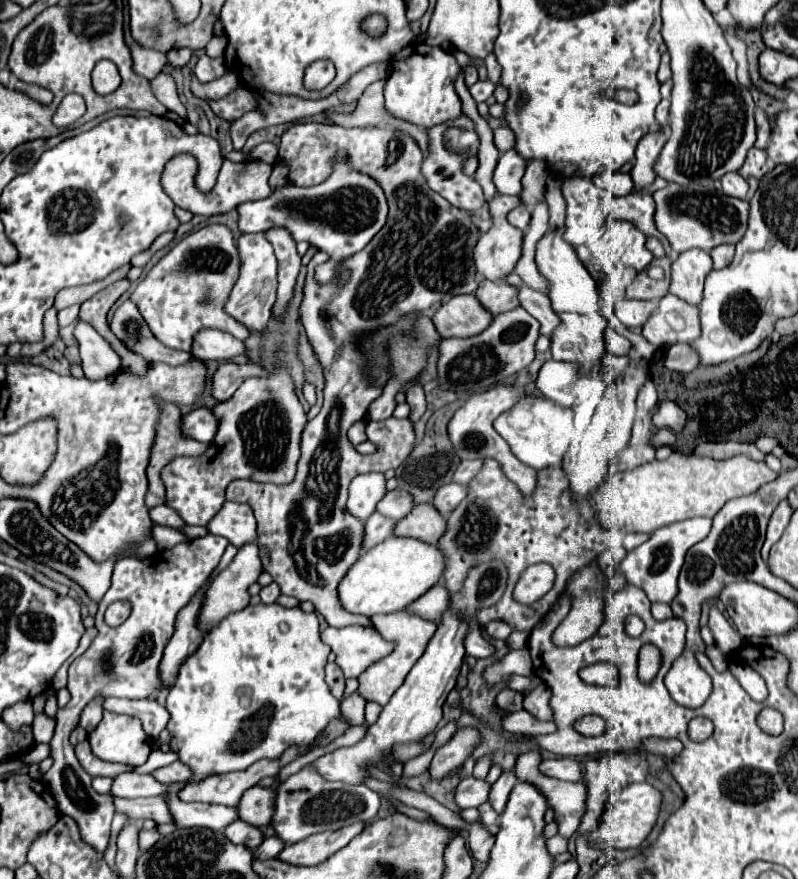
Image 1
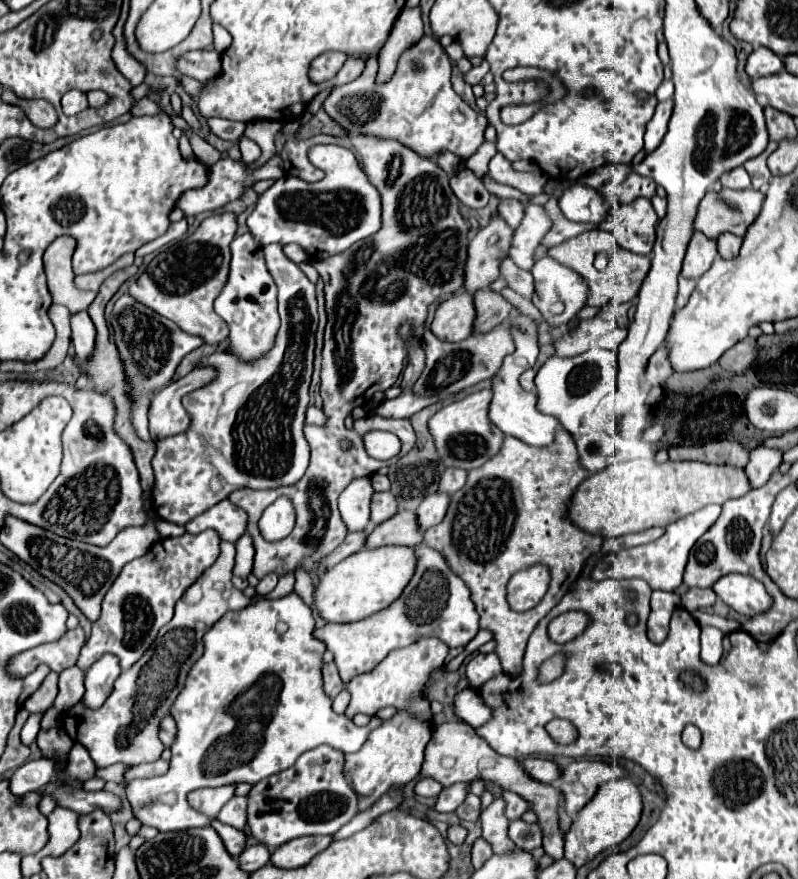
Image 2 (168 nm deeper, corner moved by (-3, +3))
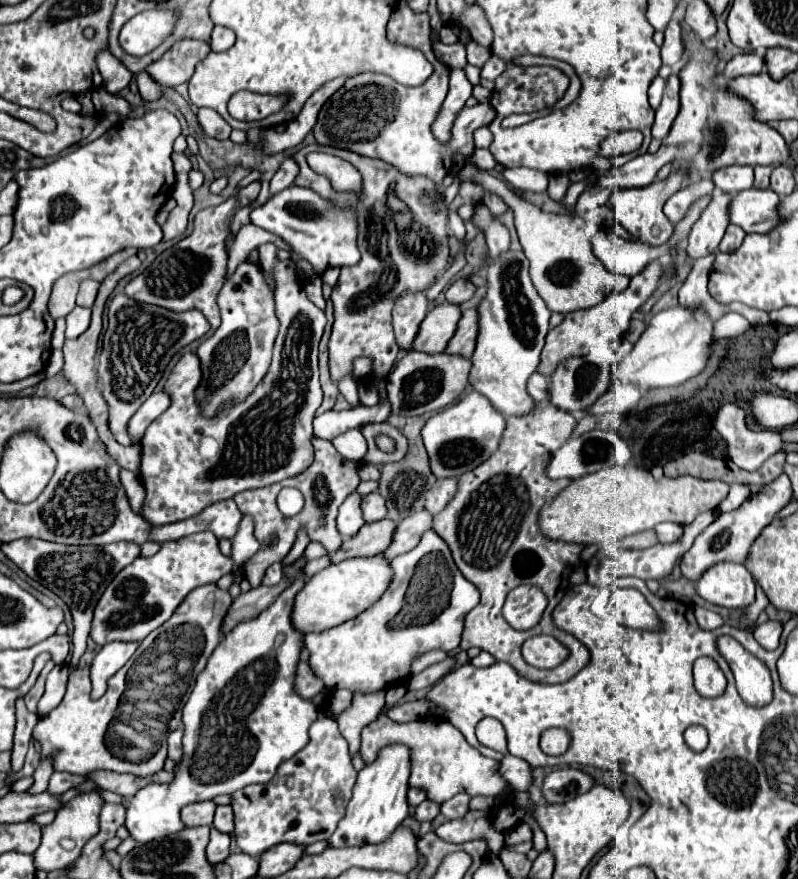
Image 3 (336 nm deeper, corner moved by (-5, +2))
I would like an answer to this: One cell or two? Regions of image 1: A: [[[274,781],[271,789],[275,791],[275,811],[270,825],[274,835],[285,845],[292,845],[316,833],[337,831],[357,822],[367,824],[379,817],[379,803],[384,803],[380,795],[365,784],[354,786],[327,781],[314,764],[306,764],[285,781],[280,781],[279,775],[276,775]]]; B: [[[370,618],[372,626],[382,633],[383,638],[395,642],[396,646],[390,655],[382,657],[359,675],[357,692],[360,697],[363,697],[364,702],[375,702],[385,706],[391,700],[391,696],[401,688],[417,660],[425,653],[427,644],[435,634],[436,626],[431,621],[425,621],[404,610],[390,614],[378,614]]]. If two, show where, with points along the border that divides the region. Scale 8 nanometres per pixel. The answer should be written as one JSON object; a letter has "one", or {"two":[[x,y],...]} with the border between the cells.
{"A":"one","B":"one"}

